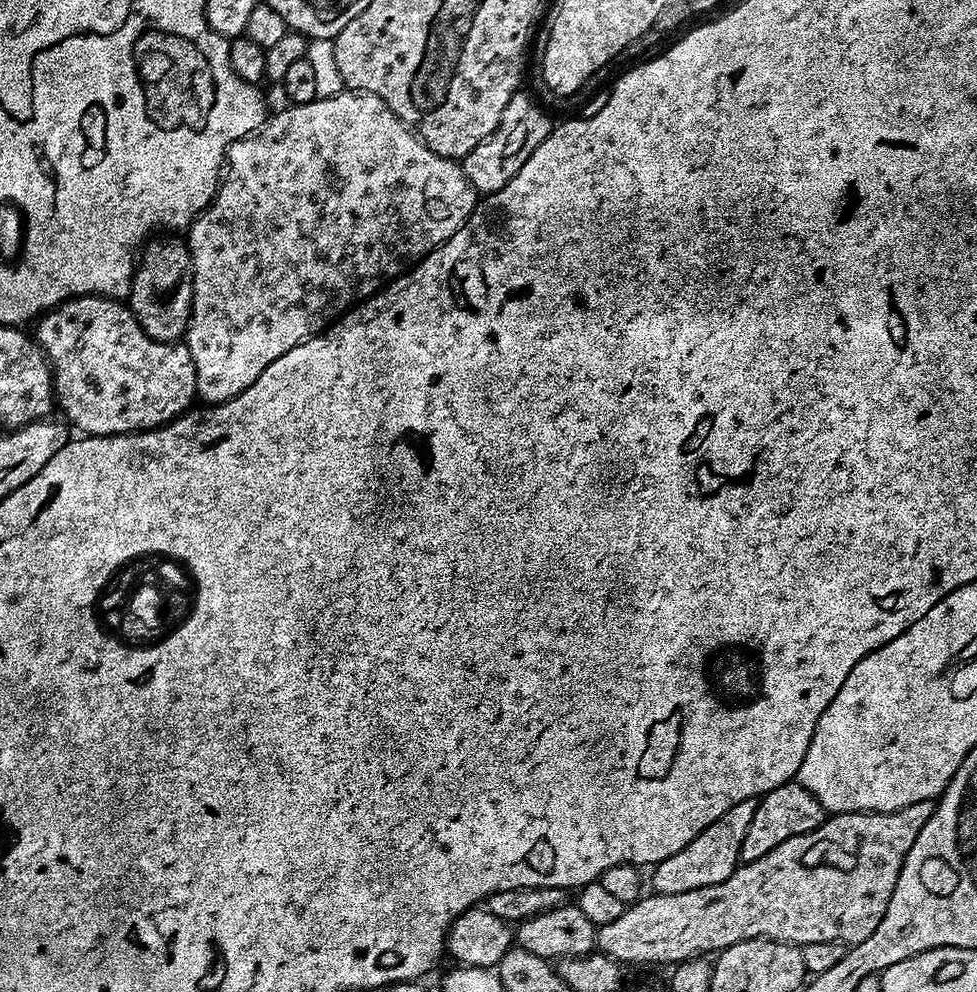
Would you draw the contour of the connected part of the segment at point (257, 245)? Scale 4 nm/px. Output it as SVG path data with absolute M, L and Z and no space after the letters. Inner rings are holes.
M345 90L334 98L284 106L277 116L269 115L263 127L229 146L216 196L186 232L186 243L192 254L192 316L188 319L186 343L194 358L197 397L211 406L224 404L242 394L274 358L282 358L286 350L294 350L294 346L311 336L320 335L329 324L395 280L413 262L423 260L438 245L446 243L466 223L477 203L478 193L466 178L463 167L457 161L434 154L434 150L427 148L419 136L399 120L394 110L374 94Z

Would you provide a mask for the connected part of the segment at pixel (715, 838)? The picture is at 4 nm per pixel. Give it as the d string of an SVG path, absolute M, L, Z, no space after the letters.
M755 799L743 800L722 818L710 822L702 834L694 837L687 846L678 850L678 854L670 854L662 862L658 862L651 869L650 888L653 893L662 894L683 894L686 890L698 890L702 886L714 886L718 882L726 882L730 874L734 874L741 863L740 851L742 850L742 838L746 838L746 830L750 827L750 821L754 819L754 810L757 801Z

